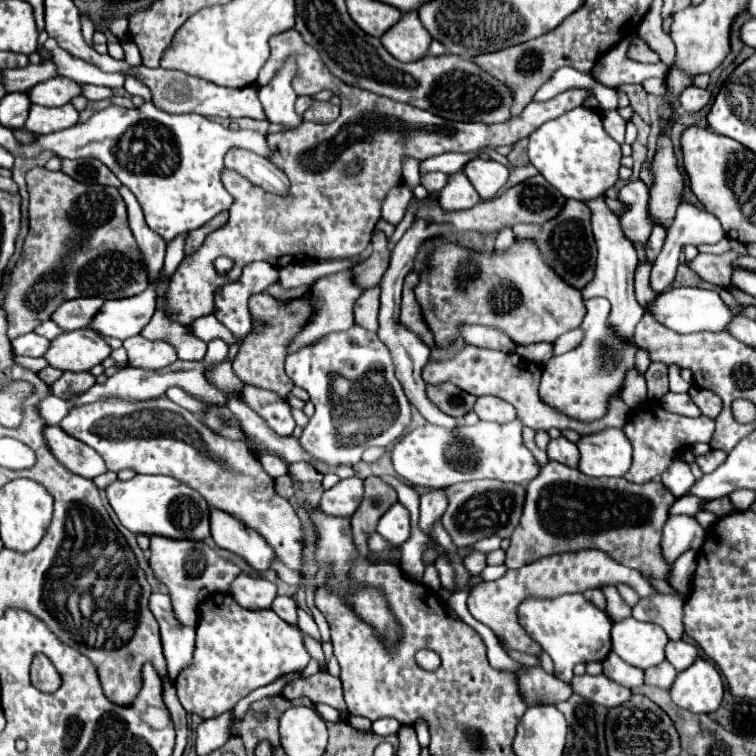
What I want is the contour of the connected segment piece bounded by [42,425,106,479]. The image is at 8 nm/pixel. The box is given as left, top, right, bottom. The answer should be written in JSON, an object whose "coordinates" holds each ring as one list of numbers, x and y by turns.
{"coordinates":[[58,425,46,427,44,429,44,441,50,447,52,455,68,469,74,471,76,475,82,475,86,479,94,479,96,475,106,471,106,465,102,457,82,441,70,437,64,433]]}

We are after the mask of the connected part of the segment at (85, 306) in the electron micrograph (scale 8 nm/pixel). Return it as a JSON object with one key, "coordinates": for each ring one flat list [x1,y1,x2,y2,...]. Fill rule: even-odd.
{"coordinates":[[80,297,80,299,70,299,66,303,62,303,62,307,58,307,54,311,54,315,50,317,54,323,58,323,58,327,62,331,74,331,74,329,82,329,90,323,90,319,98,313,98,309,102,307,102,299,98,297]]}

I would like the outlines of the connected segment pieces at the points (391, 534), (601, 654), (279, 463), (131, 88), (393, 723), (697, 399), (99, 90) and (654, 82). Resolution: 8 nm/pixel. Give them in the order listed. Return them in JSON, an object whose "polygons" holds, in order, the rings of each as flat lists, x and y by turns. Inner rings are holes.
{"polygons":[[[402,503,392,505,380,519,376,531,392,545,402,545,410,537,410,515]],[[582,593,564,595,558,599,526,599,518,607,518,621,524,631,542,645,542,649,554,661,554,675,564,683,570,683,572,669,578,663,604,661,610,653,610,619,588,603]],[[262,455,259,461,264,470,274,479,287,474,287,463,275,455]],[[126,77,124,89,126,89,130,95,142,97,144,101,150,101,150,99,152,99,152,93,150,93,150,89,148,89,146,85,142,85,140,81,132,79,132,77]],[[382,718,372,723,373,731,381,736,397,734,401,724,394,718]],[[692,387,688,393,690,393,690,397,694,399,694,403,698,403,700,411,702,411,706,417,716,419,716,417,720,415,720,411,722,411,722,399,718,399,716,393,706,391,706,389,700,391,700,389,696,389,696,387]],[[80,83,80,85,83,90,83,95,89,101,97,101,97,100,106,99,113,95,112,90,107,87,101,87,101,86,96,86,92,84,84,84,84,83]],[[646,79,644,89,654,95,664,95,666,93,666,81,664,79]]]}

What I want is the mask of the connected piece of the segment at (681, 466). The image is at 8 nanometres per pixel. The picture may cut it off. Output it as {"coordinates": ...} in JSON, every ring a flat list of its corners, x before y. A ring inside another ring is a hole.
{"coordinates":[[676,459,676,461,662,473,662,483,664,483,664,487,666,487,676,499,688,495,690,487,694,485,694,475,690,473,690,465]]}

